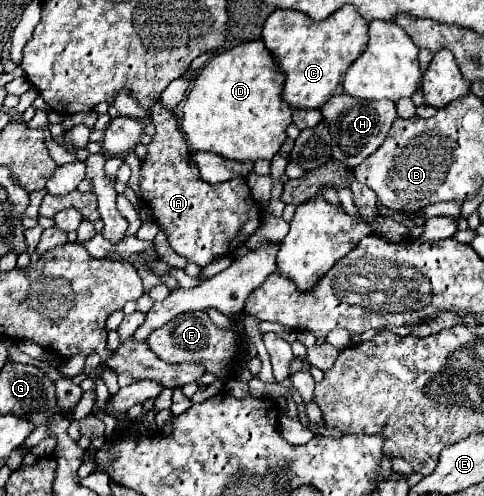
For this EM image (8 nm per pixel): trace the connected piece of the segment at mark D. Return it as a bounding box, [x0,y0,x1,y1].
[181,40,291,162]

